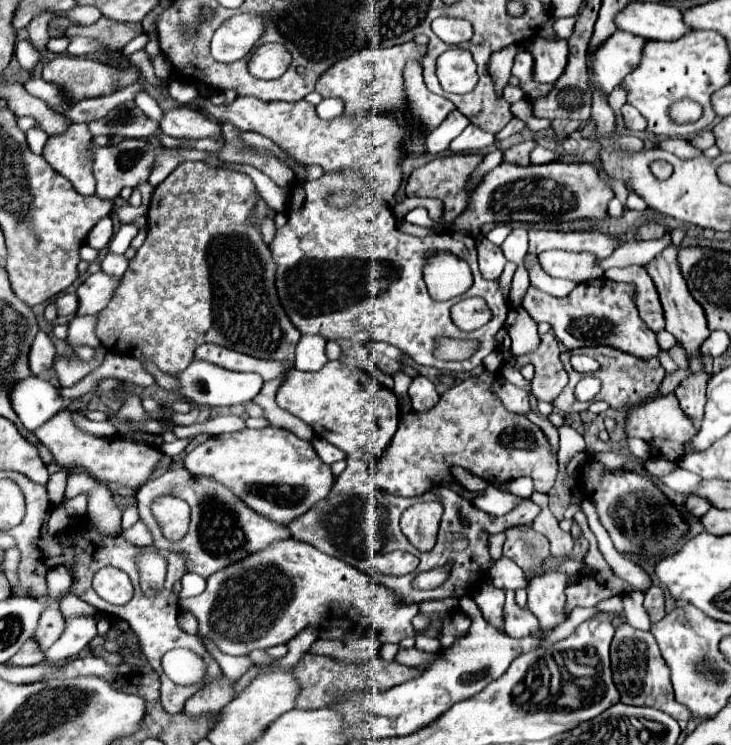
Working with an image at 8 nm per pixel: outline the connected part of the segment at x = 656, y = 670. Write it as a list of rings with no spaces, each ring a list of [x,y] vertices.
[[[627,622],[619,624],[617,630],[615,630],[615,636],[613,636],[613,642],[611,642],[611,666],[613,666],[615,686],[621,692],[621,702],[633,704],[633,706],[643,706],[645,704],[645,706],[667,712],[677,722],[679,720],[689,722],[691,712],[673,698],[669,668],[667,668],[651,632],[637,630],[637,628],[629,626]]]

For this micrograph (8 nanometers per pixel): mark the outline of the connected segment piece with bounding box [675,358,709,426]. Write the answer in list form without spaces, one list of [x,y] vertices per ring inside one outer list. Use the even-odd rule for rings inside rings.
[[[693,358],[693,376],[689,376],[687,380],[681,382],[681,386],[675,390],[675,396],[679,400],[681,410],[693,420],[693,424],[697,426],[703,420],[705,414],[705,384],[707,384],[707,374],[703,370],[703,366],[699,364],[697,358]]]

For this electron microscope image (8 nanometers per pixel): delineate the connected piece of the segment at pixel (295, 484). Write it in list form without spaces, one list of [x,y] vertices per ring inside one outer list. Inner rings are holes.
[[[245,428],[233,434],[211,436],[191,450],[183,462],[195,476],[209,476],[231,488],[247,506],[267,514],[275,522],[289,524],[303,516],[315,502],[329,496],[333,486],[331,468],[317,456],[311,442],[297,438],[283,428]]]

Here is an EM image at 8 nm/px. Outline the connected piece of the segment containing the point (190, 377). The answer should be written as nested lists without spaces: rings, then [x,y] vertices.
[[[193,360],[191,366],[177,376],[177,380],[181,384],[181,392],[177,394],[179,398],[191,400],[197,404],[207,404],[207,406],[233,406],[233,404],[253,400],[253,396],[257,396],[257,392],[263,386],[263,378],[255,372],[249,372],[249,374],[231,372],[231,370],[223,370],[219,366],[211,366],[207,362],[197,362],[197,360]]]

